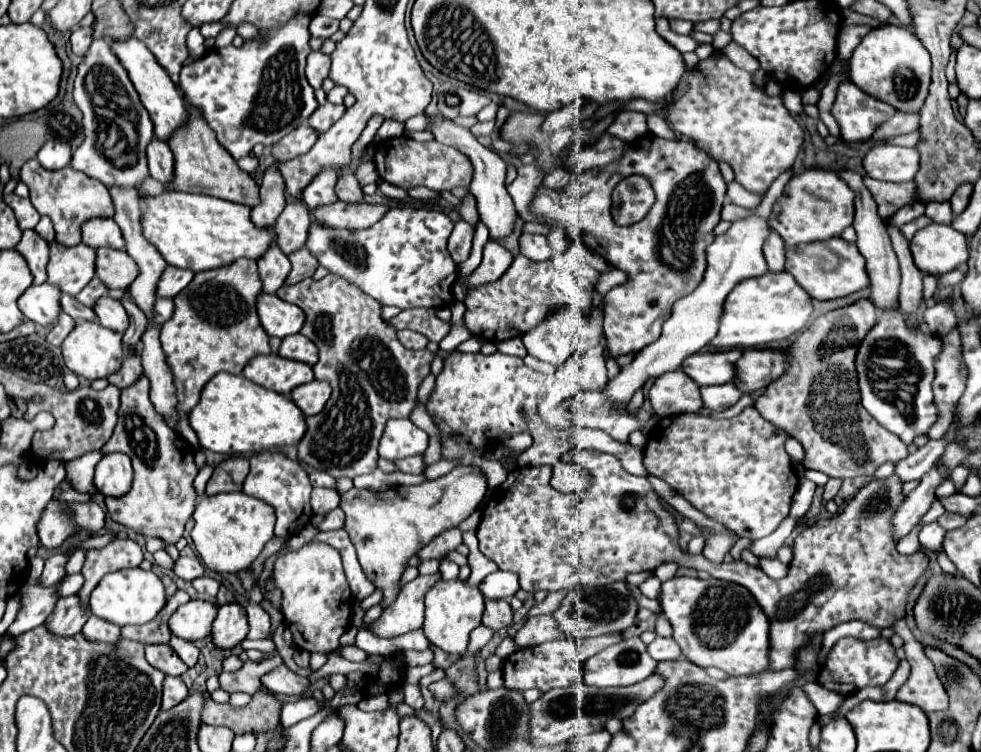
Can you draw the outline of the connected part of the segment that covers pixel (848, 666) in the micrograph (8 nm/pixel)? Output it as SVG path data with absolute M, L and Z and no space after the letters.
M843 637L831 647L827 661L817 675L817 683L821 687L827 687L827 689L847 697L869 685L875 685L875 687L885 685L893 677L897 667L899 667L899 659L897 659L895 647L891 645L889 639L877 637L871 641L863 641L863 639L855 639L855 637Z

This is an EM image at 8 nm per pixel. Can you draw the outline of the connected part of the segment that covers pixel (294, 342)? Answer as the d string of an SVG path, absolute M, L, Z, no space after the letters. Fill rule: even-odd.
M301 333L285 337L283 343L281 343L281 349L279 349L279 355L285 357L285 359L303 361L303 363L309 363L309 365L317 363L315 343L311 339L307 339L305 335L301 335Z

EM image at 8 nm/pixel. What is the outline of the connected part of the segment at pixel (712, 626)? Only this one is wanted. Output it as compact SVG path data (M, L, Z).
M673 577L663 583L661 605L673 627L673 639L695 665L719 667L727 675L751 675L769 669L771 623L743 585L721 579Z

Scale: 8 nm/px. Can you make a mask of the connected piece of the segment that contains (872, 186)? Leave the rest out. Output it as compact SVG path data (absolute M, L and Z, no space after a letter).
M863 177L865 187L871 191L877 211L881 219L891 217L897 209L913 201L915 195L915 183L891 183L891 181L877 181L873 177Z

